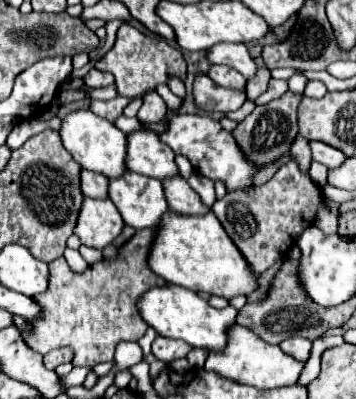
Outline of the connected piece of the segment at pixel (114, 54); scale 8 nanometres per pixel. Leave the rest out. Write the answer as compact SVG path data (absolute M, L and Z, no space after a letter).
M130 24L120 26L114 48L96 62L96 68L114 74L118 94L128 96L128 98L144 96L146 92L154 90L158 84L168 84L170 78L186 80L186 62L184 62L180 50L166 44L164 38L152 38L152 36L142 34L140 30L132 28Z

